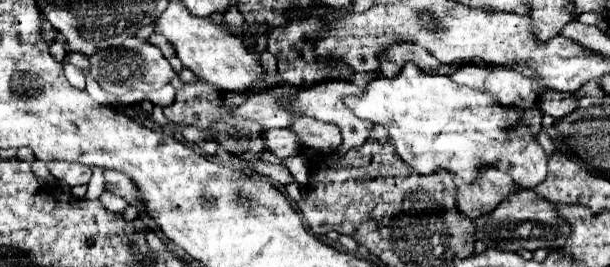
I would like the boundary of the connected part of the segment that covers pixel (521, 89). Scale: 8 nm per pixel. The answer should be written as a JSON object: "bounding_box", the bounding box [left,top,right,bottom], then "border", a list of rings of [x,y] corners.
{"bounding_box":[484,67,538,109],"border":[[[506,67],[488,69],[488,79],[484,89],[492,95],[498,95],[502,105],[528,109],[538,103],[534,81],[514,69],[506,69]]]}

